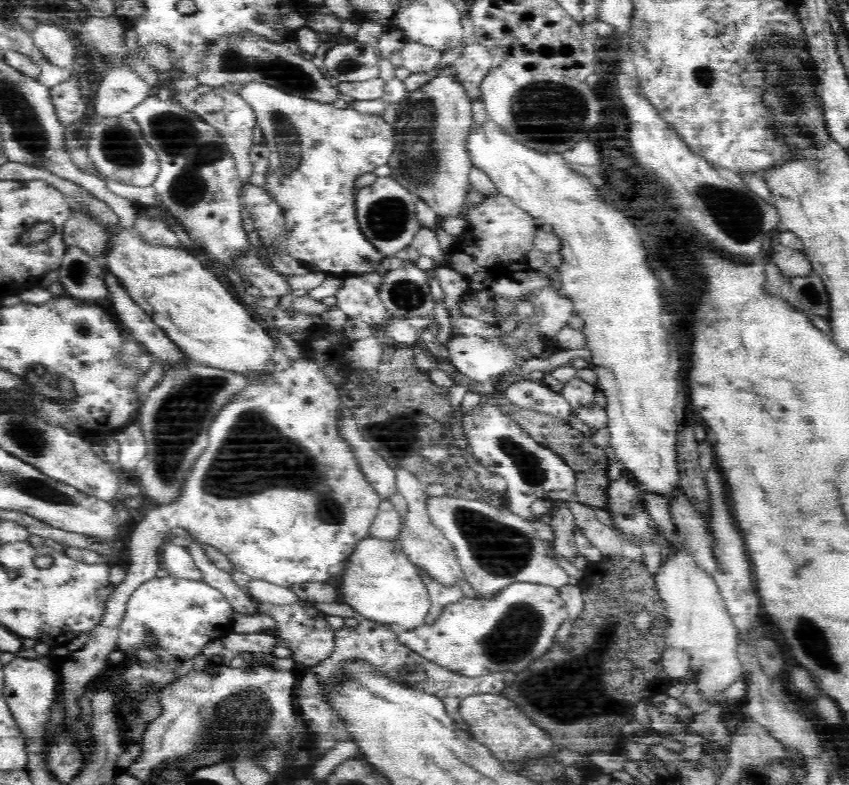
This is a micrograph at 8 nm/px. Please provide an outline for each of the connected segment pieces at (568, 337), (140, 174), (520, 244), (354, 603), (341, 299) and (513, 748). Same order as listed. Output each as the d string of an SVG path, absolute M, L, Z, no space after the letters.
M539 317L534 318L532 322L532 328L537 329L537 334L534 334L534 336L542 342L544 350L550 350L551 354L556 354L561 350L576 350L577 348L587 347L587 338L584 331L575 330L566 323L562 324L558 328L558 332L554 332L554 334L543 334L539 330L537 319Z
M128 110L118 116L101 116L100 122L92 123L87 156L97 172L113 181L134 186L152 185L159 172L159 158L153 146L144 138L142 127Z
M502 194L485 196L485 201L472 209L467 218L471 224L446 254L446 265L467 278L468 292L477 293L483 306L487 307L486 298L492 294L522 296L528 288L542 288L556 283L554 278L528 267L526 256L532 249L530 244L537 220L515 206L512 199Z
M377 539L362 540L350 566L343 572L340 592L342 600L349 604L359 618L390 626L395 632L416 628L425 623L431 609L428 587L418 576L416 566L400 551L398 544Z
M360 275L345 280L337 290L337 305L350 319L360 319L373 328L386 324L390 313L378 298L378 289Z
M498 694L468 696L461 704L458 717L467 722L467 730L476 736L476 740L488 744L488 748L492 748L492 754L500 760L553 756L556 751L556 748L552 748L550 736L544 730L532 724L514 703Z

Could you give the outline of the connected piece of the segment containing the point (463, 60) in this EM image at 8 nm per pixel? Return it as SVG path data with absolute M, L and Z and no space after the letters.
M475 42L464 46L461 56L453 63L454 74L465 88L470 101L483 99L482 83L492 69L493 58L485 46Z

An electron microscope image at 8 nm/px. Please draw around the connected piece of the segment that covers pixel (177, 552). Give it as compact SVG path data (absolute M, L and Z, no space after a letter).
M167 543L161 552L161 559L163 567L167 567L170 575L188 580L203 580L203 572L196 566L188 548Z

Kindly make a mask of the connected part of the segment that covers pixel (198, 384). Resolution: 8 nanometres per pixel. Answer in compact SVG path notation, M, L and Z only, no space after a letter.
M180 351L180 356L172 362L166 360L168 368L161 361L163 376L158 384L148 390L144 405L138 415L139 427L147 444L147 457L140 469L140 484L150 500L154 500L157 506L166 506L181 499L183 490L189 477L198 462L198 458L204 454L209 443L210 428L216 420L216 416L222 412L224 406L234 402L234 398L243 392L249 385L248 377L236 374L229 370L214 368L201 362L192 362L192 359Z

